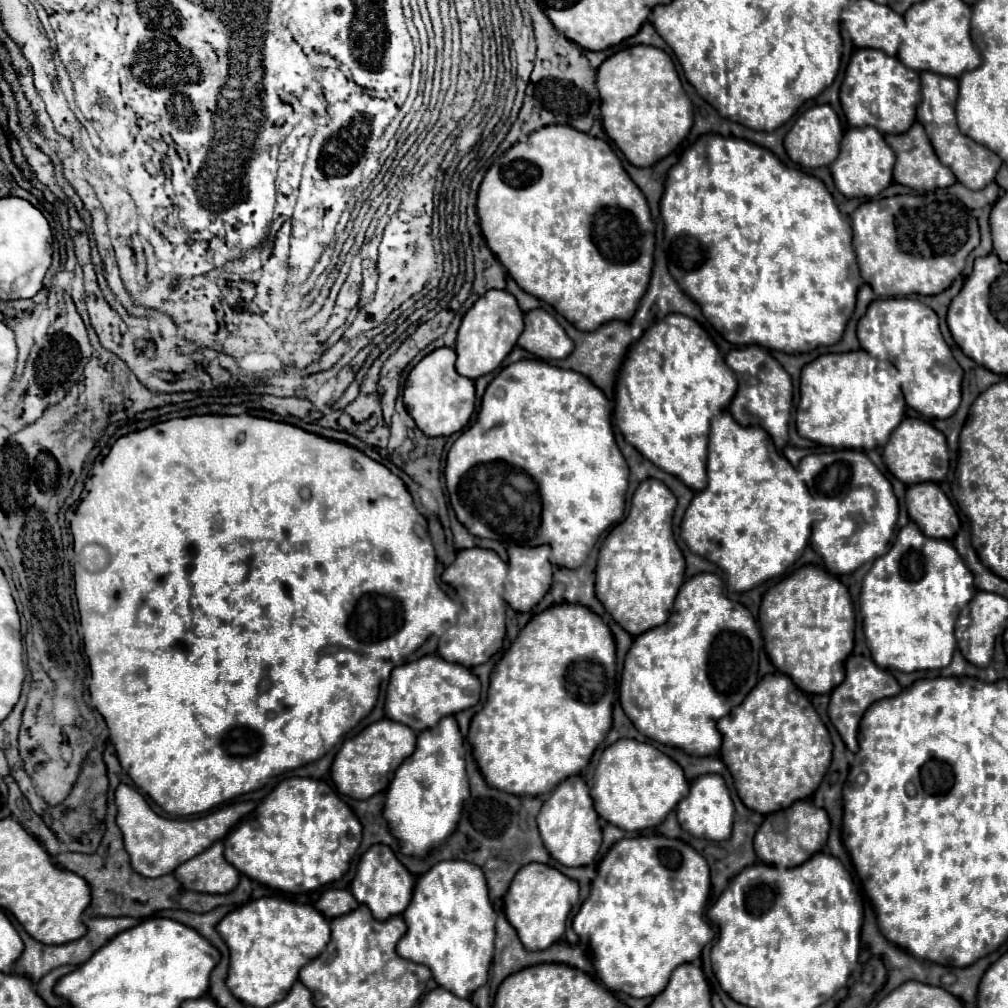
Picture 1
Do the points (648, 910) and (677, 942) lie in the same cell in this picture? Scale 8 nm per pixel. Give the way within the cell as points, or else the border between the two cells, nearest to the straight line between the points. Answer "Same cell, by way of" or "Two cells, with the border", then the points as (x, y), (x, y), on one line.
Same cell, by way of (651, 930)

